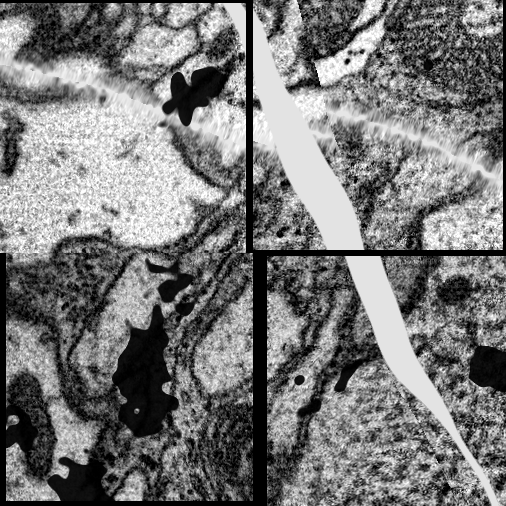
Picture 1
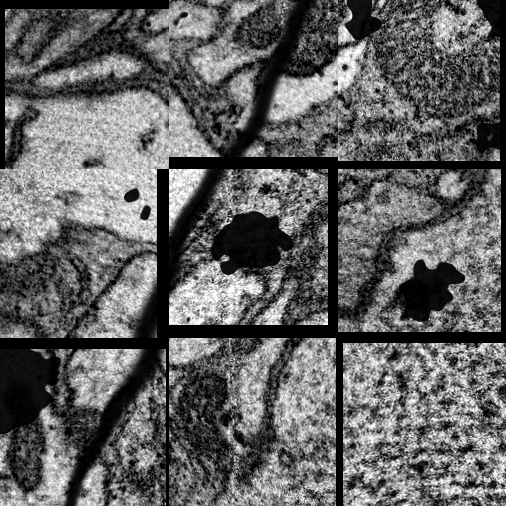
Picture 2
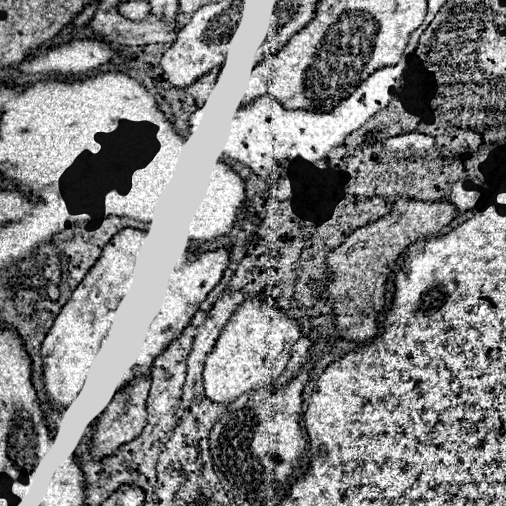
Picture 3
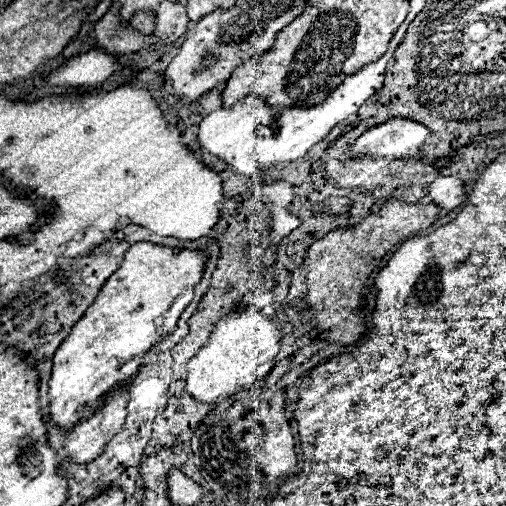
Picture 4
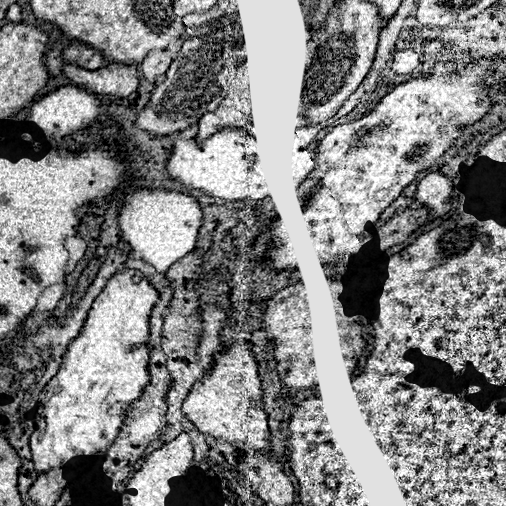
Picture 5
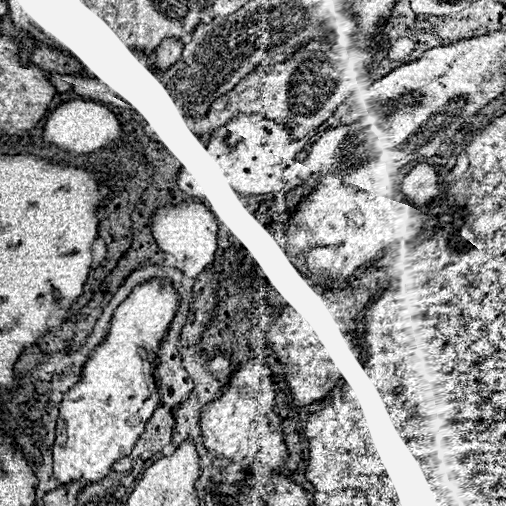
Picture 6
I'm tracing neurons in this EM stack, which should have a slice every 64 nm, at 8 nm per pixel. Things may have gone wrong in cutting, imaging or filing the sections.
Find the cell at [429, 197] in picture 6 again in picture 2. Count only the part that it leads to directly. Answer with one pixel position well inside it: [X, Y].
[453, 184]

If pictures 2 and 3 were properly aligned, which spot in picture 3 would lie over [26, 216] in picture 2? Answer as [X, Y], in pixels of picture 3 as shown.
[18, 210]

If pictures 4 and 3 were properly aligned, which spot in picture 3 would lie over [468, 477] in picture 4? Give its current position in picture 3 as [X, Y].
[476, 481]

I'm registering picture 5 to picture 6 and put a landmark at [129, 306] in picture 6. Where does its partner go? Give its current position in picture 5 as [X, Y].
[107, 300]

